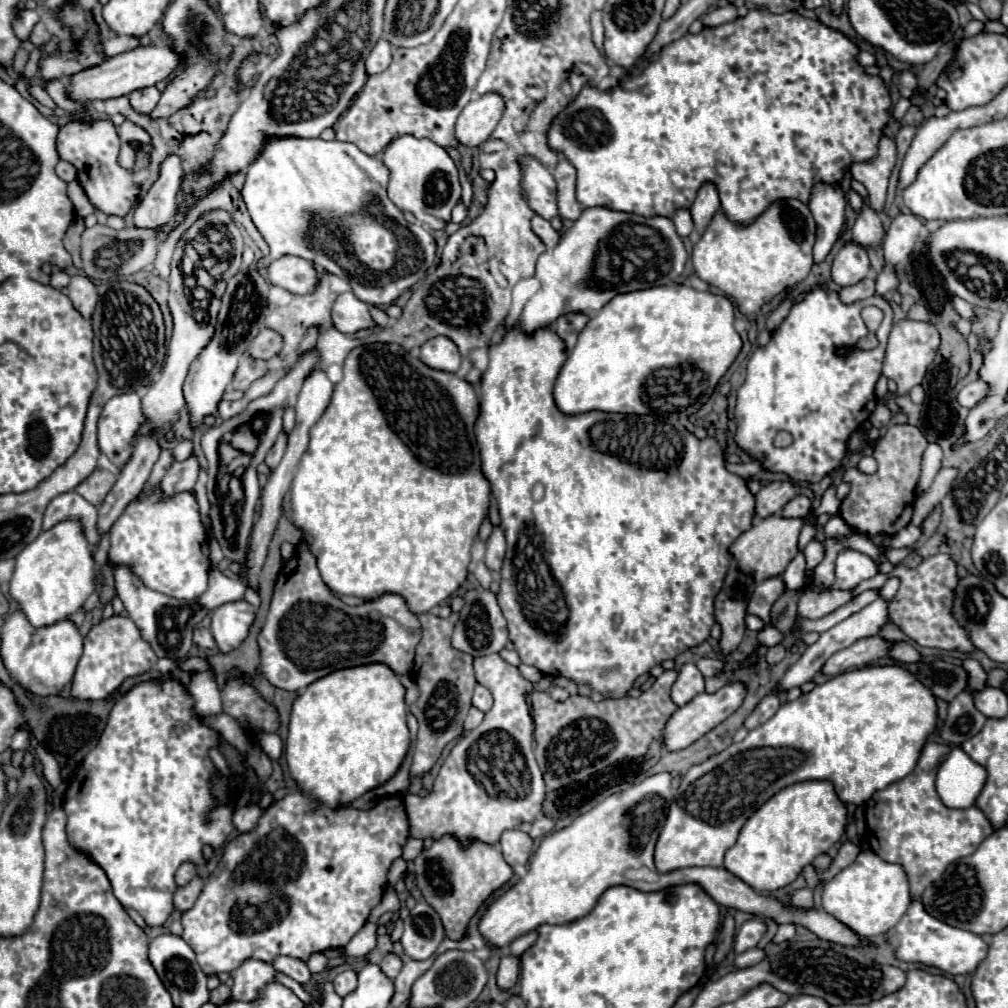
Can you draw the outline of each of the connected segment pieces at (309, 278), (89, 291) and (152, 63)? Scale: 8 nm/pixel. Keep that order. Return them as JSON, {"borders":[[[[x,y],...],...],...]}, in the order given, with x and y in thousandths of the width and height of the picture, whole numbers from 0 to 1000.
{"borders":[[[[280,254],[278,258],[268,260],[266,278],[292,292],[310,292],[317,280],[317,268],[296,254]]],[[[73,274],[67,282],[67,296],[71,298],[73,306],[81,312],[81,315],[89,317],[97,300],[97,290],[91,278],[83,274]]],[[[137,46],[129,52],[117,54],[113,58],[105,58],[101,63],[85,67],[81,71],[71,73],[71,77],[65,83],[65,93],[69,99],[75,101],[85,101],[85,99],[109,99],[109,97],[119,97],[125,95],[137,87],[153,85],[155,81],[163,79],[169,71],[173,71],[181,60],[169,46]]]]}

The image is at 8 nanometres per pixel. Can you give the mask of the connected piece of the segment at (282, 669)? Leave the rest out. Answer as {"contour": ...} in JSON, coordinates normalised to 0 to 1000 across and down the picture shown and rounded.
{"contour":[[[296,538],[292,552],[274,573],[264,619],[256,629],[258,665],[270,681],[288,687],[296,687],[331,665],[367,657],[381,657],[393,669],[405,669],[417,633],[417,617],[397,589],[379,589],[359,601],[343,601],[319,577],[306,538]]]}

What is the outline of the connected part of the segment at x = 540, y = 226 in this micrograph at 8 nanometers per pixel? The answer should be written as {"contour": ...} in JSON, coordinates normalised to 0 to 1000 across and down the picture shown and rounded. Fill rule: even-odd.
{"contour":[[[530,214],[528,216],[528,228],[532,230],[532,234],[544,244],[544,246],[550,246],[552,242],[556,242],[556,232],[548,226],[548,222],[536,214]]]}

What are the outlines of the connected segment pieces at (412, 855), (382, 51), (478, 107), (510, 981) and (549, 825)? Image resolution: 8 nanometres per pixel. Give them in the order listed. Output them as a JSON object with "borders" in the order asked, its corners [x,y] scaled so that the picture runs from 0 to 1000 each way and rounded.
{"borders":[[[[407,831],[405,833],[405,837],[401,839],[401,847],[399,847],[399,851],[403,853],[403,855],[411,855],[413,853],[413,849],[419,845],[419,833],[413,833],[413,831]]],[[[375,40],[375,44],[363,58],[363,73],[365,75],[377,73],[387,65],[387,62],[389,62],[389,46],[383,40]]],[[[480,93],[466,99],[450,125],[452,139],[462,147],[474,147],[488,133],[498,107],[498,97],[494,93]]],[[[500,946],[498,952],[496,952],[496,960],[494,960],[492,972],[494,972],[494,980],[498,984],[508,982],[512,972],[514,972],[514,950],[508,950],[508,948]]],[[[536,810],[528,815],[528,823],[526,823],[526,829],[528,831],[540,831],[544,825],[548,825],[550,821],[550,813],[542,812],[542,810]]]]}

